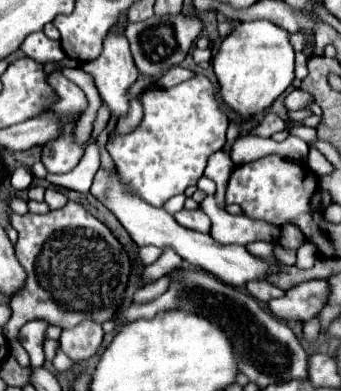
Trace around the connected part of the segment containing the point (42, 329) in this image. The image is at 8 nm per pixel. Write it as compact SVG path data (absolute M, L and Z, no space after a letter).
M30 321L18 333L18 341L26 349L26 353L30 355L30 363L32 363L34 369L44 365L42 345L44 345L44 339L46 339L46 329L48 329L46 321Z

